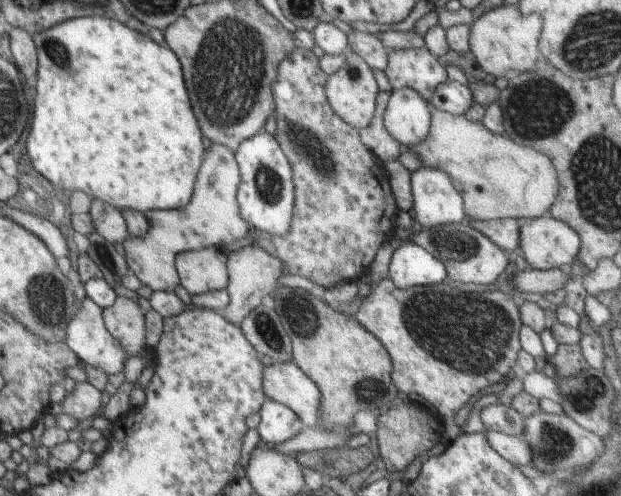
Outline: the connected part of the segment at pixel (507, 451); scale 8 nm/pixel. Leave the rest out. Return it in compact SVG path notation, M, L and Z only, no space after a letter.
M486 431L488 444L514 466L532 466L534 448L521 436L508 436L501 432Z

